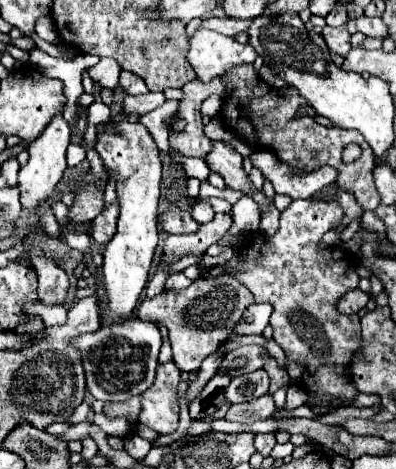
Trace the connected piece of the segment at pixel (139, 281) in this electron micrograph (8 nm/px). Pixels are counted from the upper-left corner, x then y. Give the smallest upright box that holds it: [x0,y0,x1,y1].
[94,111,162,321]

